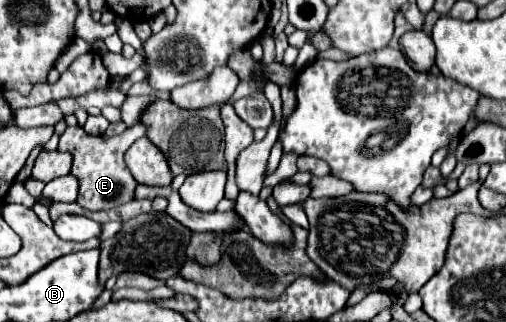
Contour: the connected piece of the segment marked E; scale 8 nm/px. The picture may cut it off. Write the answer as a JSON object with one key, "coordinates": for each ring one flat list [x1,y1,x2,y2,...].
{"coordinates":[[138,123,134,127,128,127,124,133,120,135,112,135,112,137,102,137,102,135,88,135,82,127,66,127,66,131,60,137,60,151,68,151,74,155,74,163,72,163,72,175,78,179,80,183,80,191,78,191,78,205,90,211,98,211,98,209,114,209,118,205,130,203,134,201,134,193,136,193,136,179,130,175,130,169,126,169,124,163,124,153,128,151,128,147,146,135,146,125]]}

